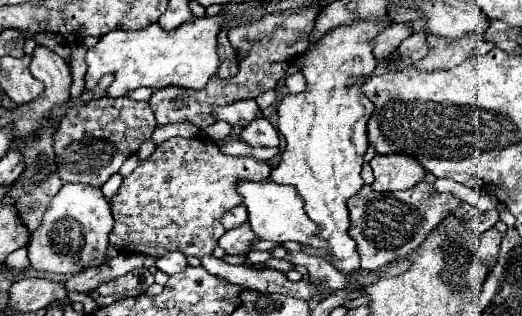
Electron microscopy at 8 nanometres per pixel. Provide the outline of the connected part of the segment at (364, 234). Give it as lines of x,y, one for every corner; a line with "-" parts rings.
417,183
415,187
397,193
377,193
371,189
371,185
365,185
347,201
347,207
351,219
349,235
357,243
361,269
365,271
381,269
383,265
407,255
427,237
435,225
441,223
443,217
447,217
447,213
453,213
461,219
479,215
473,205
459,201
451,193
437,193
431,183

